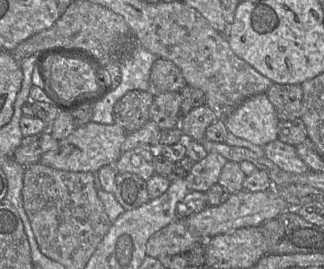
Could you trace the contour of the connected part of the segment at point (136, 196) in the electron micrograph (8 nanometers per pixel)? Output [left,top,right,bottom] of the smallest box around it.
[114,172,150,210]

